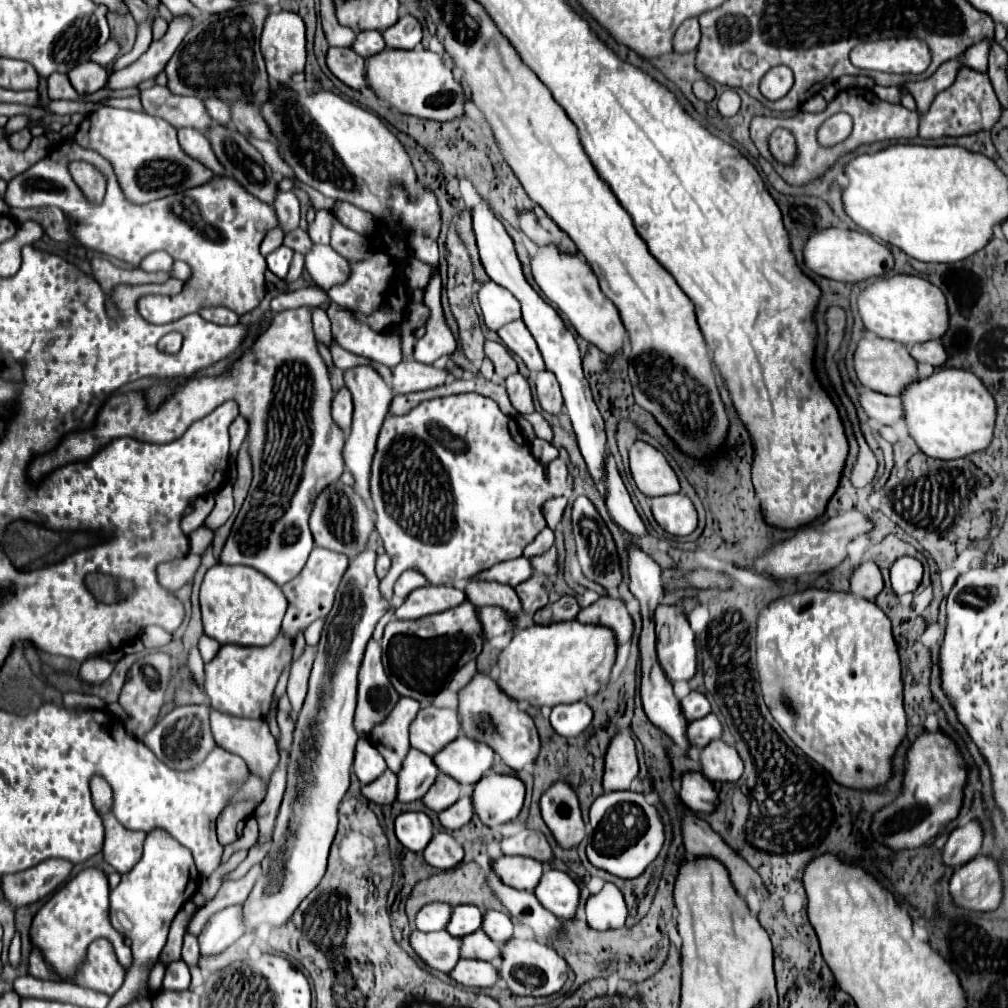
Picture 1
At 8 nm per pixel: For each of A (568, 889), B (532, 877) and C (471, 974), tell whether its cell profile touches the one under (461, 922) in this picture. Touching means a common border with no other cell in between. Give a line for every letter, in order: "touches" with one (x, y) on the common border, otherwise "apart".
A: apart
B: apart
C: apart

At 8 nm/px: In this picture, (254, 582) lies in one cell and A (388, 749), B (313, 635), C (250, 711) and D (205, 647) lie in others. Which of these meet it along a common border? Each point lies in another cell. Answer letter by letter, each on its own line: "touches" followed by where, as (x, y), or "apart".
A: apart
B: apart
C: touches (252, 645)
D: touches (213, 638)

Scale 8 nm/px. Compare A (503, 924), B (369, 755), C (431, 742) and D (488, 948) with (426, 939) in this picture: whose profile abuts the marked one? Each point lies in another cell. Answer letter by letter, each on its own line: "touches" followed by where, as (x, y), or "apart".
A: apart
B: apart
C: apart
D: touches (460, 947)

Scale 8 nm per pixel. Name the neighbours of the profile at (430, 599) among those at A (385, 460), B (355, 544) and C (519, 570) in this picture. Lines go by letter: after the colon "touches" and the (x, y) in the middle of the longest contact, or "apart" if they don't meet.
A: touches (445, 584)
B: apart
C: apart

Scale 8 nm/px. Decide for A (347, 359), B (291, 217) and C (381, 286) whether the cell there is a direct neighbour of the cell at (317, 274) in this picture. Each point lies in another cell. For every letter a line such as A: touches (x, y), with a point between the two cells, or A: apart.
A: apart
B: apart
C: touches (344, 280)

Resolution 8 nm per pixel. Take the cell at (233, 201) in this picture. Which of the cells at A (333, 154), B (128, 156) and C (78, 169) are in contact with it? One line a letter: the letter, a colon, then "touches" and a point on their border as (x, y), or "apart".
A: apart
B: touches (120, 184)
C: touches (80, 187)

